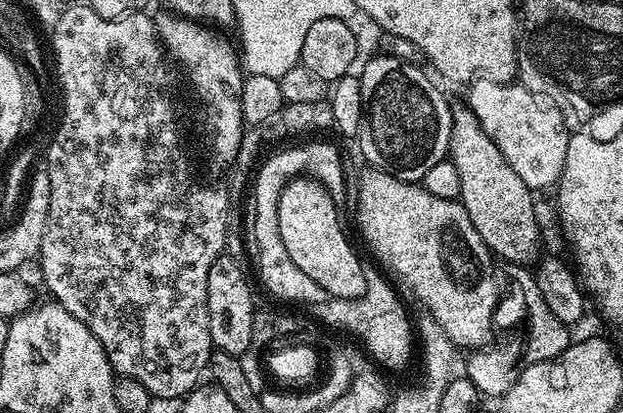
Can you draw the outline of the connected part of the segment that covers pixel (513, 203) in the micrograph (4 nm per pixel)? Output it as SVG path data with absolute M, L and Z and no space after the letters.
M463 103L456 104L451 110L449 160L457 167L458 200L463 202L469 219L473 219L477 235L485 239L496 258L503 260L504 257L515 265L530 266L539 249L539 221L535 218L535 201L531 198L534 197L533 190L521 183L521 175L509 167L497 143L485 135L477 115Z

